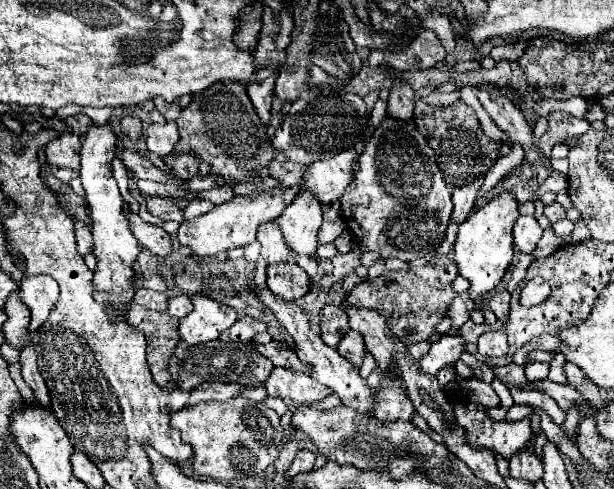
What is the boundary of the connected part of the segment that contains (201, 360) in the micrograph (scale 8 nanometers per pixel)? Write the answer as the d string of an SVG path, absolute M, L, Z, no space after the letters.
M179 340L173 356L169 358L169 366L167 366L167 372L173 376L179 390L193 390L195 386L199 386L207 380L257 386L267 380L271 370L273 370L271 360L267 360L265 356L255 352L251 348L251 344L223 342L223 340L213 340L213 342L197 344L197 346L189 346L185 340Z

